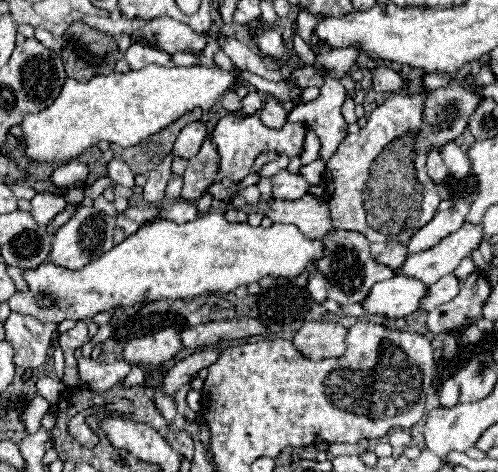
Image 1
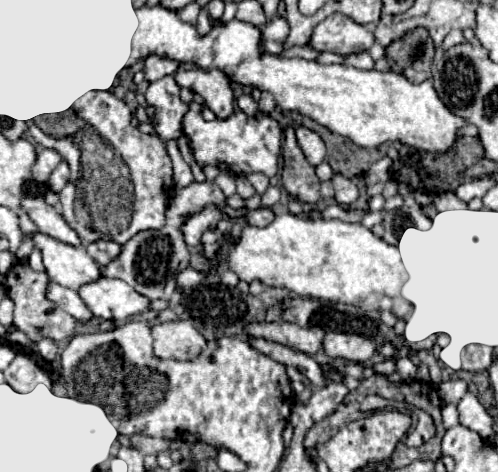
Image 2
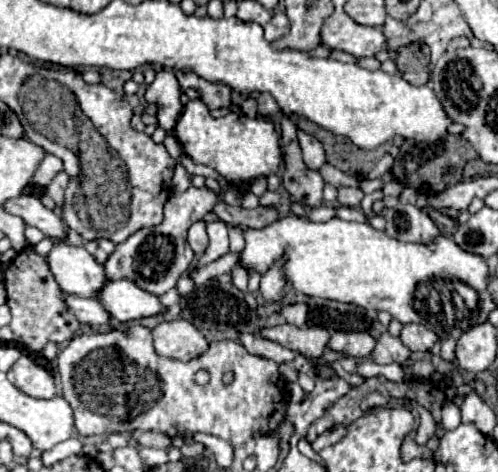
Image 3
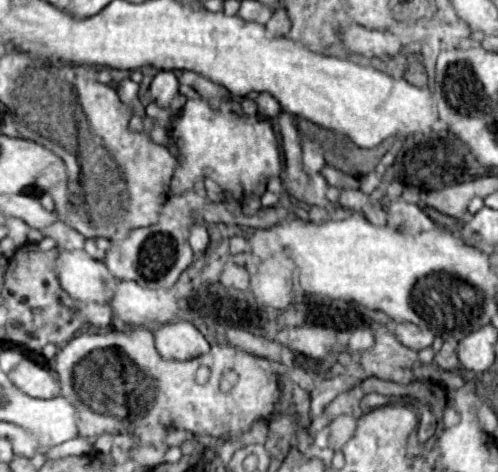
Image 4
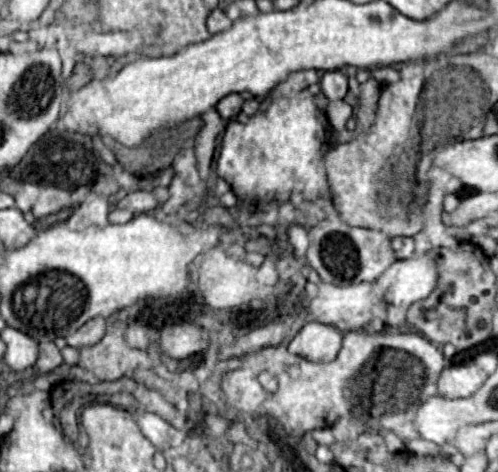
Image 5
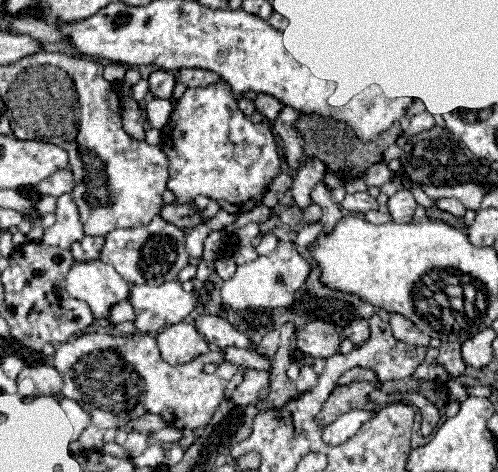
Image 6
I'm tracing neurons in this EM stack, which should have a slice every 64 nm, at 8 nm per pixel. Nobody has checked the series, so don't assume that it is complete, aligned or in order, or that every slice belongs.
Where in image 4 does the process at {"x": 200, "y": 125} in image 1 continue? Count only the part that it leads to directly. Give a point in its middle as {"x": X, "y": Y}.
{"x": 312, "y": 154}

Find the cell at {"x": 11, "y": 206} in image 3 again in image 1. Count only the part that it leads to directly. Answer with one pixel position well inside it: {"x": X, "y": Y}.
{"x": 444, "y": 223}

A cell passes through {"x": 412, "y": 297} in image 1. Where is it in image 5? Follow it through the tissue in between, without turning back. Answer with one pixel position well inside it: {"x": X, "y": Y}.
{"x": 349, "y": 307}

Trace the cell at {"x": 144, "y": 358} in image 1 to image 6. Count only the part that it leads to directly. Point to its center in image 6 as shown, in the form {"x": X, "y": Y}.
{"x": 359, "y": 332}

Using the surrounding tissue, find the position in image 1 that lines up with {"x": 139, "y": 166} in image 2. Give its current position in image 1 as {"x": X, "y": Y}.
{"x": 358, "y": 166}

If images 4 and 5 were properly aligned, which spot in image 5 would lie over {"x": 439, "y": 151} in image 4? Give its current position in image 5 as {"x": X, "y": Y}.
{"x": 58, "y": 151}

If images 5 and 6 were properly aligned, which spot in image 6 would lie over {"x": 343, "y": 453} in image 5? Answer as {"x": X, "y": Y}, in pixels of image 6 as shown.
{"x": 154, "y": 453}

